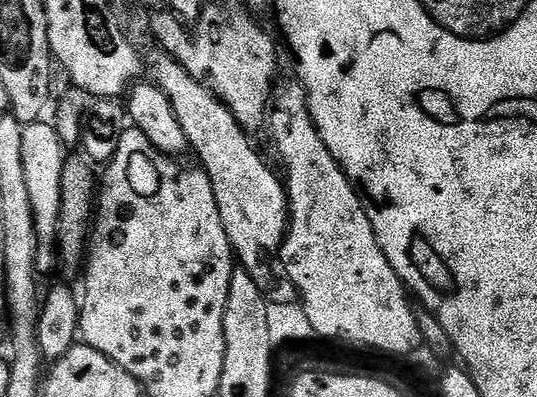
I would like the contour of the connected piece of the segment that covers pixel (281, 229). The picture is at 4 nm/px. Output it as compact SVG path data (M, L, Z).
M154 47L150 54L145 54L144 65L150 74L149 80L168 95L172 107L176 111L176 119L180 119L180 127L184 127L184 135L188 135L188 143L192 153L198 156L197 164L208 175L212 183L212 195L216 195L216 207L220 207L220 223L224 223L224 235L228 235L228 243L234 249L237 264L260 287L267 302L276 304L295 304L299 300L298 288L290 281L286 269L282 265L280 250L288 232L288 198L283 178L266 166L266 161L254 150L249 141L247 130L243 129L232 111L210 89L192 79L169 53Z

